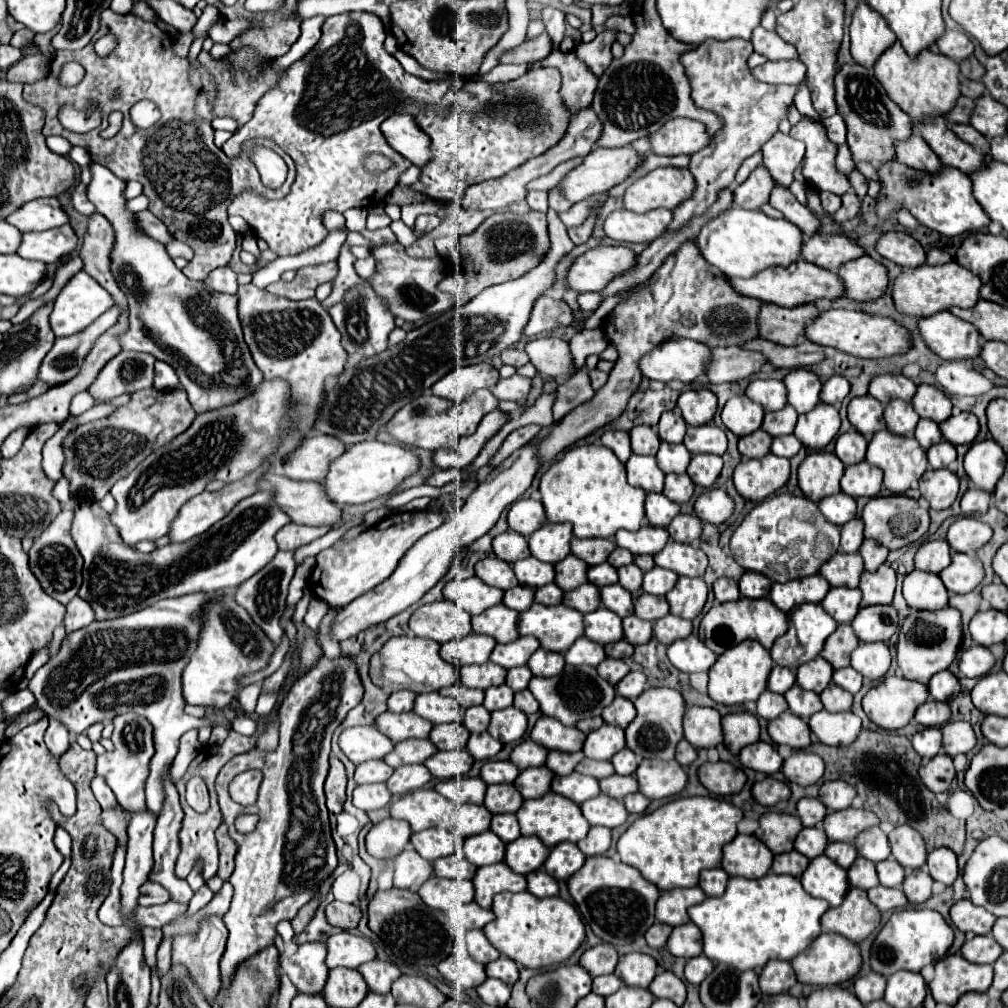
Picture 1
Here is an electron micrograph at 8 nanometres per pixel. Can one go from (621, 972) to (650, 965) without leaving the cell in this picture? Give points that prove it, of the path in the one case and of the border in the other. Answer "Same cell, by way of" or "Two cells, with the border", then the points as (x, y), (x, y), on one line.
Same cell, by way of (625, 972)

